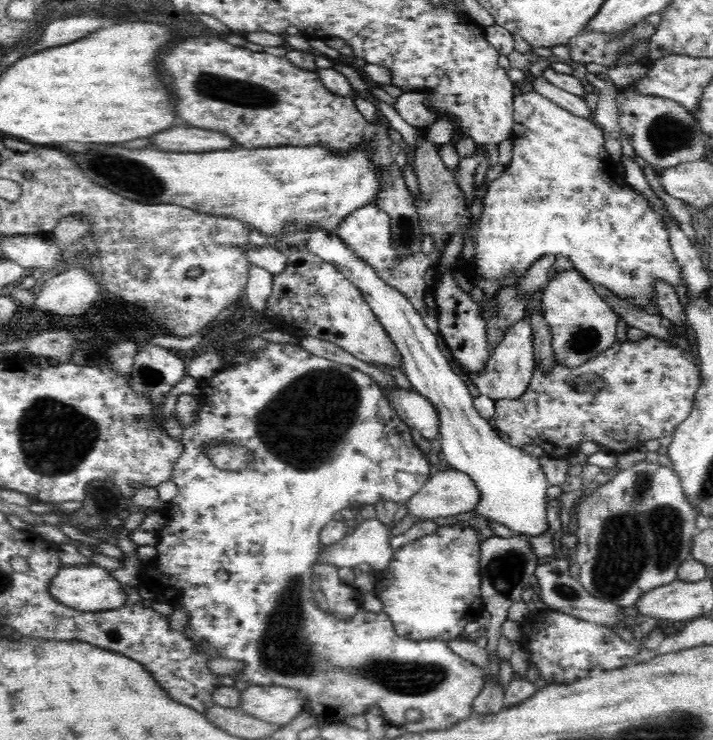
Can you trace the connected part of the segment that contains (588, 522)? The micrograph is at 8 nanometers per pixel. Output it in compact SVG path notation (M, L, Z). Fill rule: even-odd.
M643 460L620 470L612 480L601 484L584 499L577 509L578 528L576 563L586 592L618 606L634 606L646 591L678 580L677 570L690 557L692 538L696 528L697 512L685 500L677 474L658 462Z

